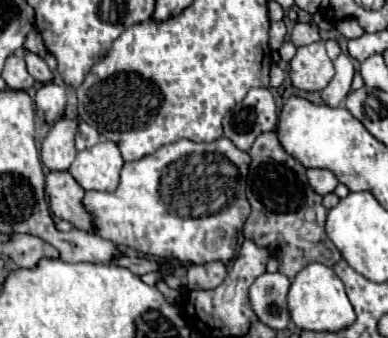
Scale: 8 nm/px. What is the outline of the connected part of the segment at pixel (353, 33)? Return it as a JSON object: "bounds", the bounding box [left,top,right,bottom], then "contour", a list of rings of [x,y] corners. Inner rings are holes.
{"bounds":[338,18,364,38],"contour":[[[346,18],[338,22],[338,32],[346,38],[360,38],[364,34],[364,30],[360,28],[360,24],[354,18]]]}

